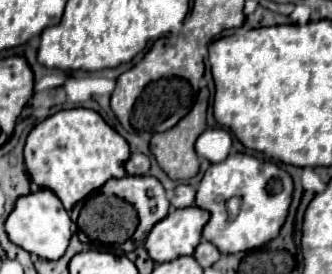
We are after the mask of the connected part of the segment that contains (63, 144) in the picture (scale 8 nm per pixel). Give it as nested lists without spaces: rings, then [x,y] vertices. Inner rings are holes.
[[[81,107],[57,111],[47,117],[29,133],[25,143],[25,165],[31,181],[39,187],[49,187],[67,211],[109,179],[125,177],[125,161],[129,155],[129,143],[109,127],[97,111]]]

